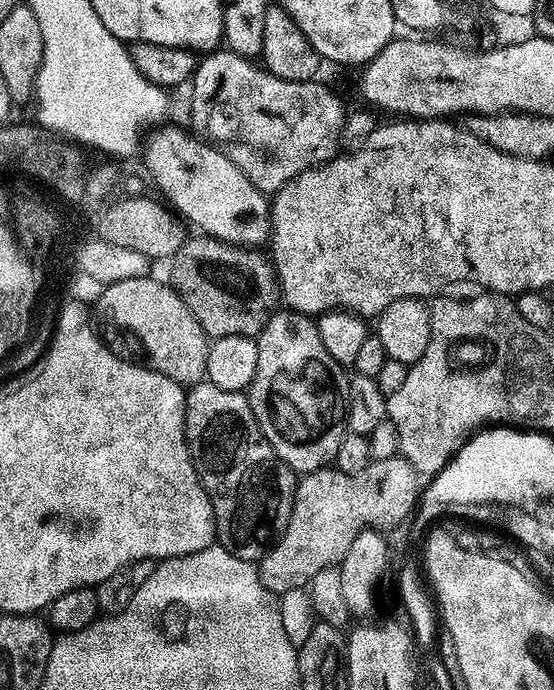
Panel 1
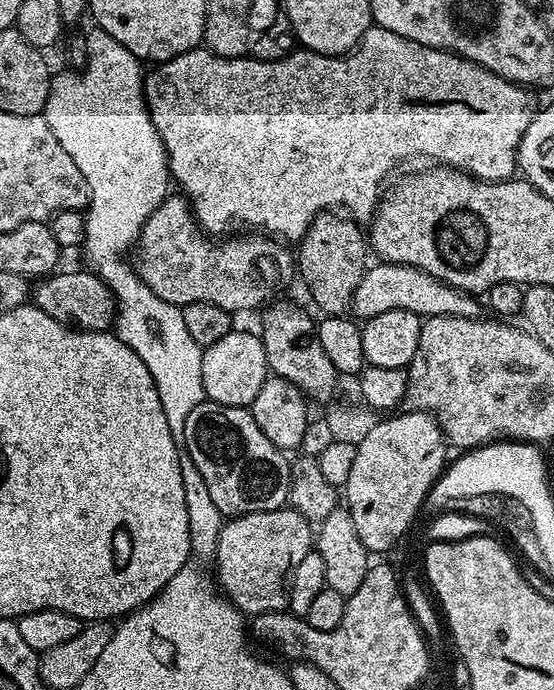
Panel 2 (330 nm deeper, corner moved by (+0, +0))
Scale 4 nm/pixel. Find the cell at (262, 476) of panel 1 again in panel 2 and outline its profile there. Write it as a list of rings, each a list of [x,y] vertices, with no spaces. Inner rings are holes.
[[[205,398],[198,406],[194,406],[194,410],[190,410],[190,414],[186,418],[186,426],[182,433],[182,448],[186,455],[194,462],[194,466],[198,466],[198,474],[202,474],[202,479],[206,481],[206,486],[210,490],[210,499],[213,500],[214,506],[218,506],[218,510],[225,518],[245,516],[246,514],[265,512],[266,510],[278,510],[288,504],[288,491],[290,490],[289,457],[284,457],[287,455],[285,455],[281,449],[276,448],[274,442],[270,442],[270,438],[266,438],[266,434],[262,434],[258,422],[254,422],[254,418],[248,408],[222,406],[221,404],[216,404],[212,400]]]

